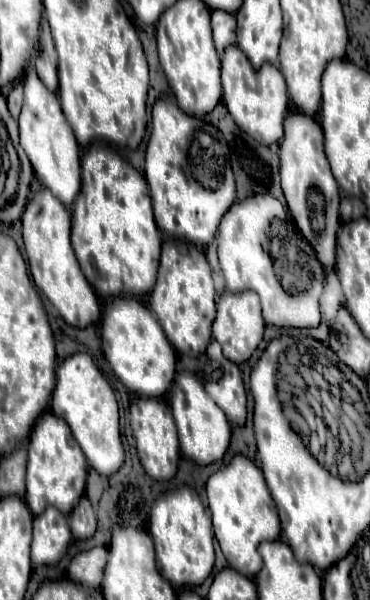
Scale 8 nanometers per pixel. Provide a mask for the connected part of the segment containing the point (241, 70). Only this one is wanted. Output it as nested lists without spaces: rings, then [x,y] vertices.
[[[229,45],[221,57],[221,85],[223,103],[243,131],[263,145],[271,145],[283,137],[283,117],[289,111],[289,95],[279,67],[265,63],[263,67],[253,69],[243,51],[237,45]]]

